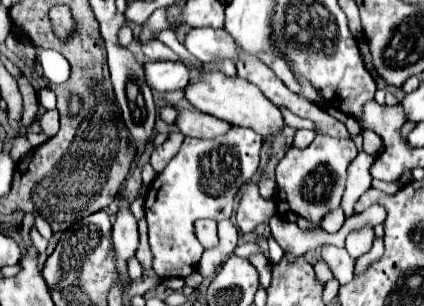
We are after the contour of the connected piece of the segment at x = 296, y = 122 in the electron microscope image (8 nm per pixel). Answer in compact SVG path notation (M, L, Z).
M281 109L283 111L283 117L285 117L285 123L289 125L289 127L293 127L293 129L313 129L313 125L311 125L311 121L307 121L307 119L301 119L301 117L297 117L297 115L293 115L289 109Z

